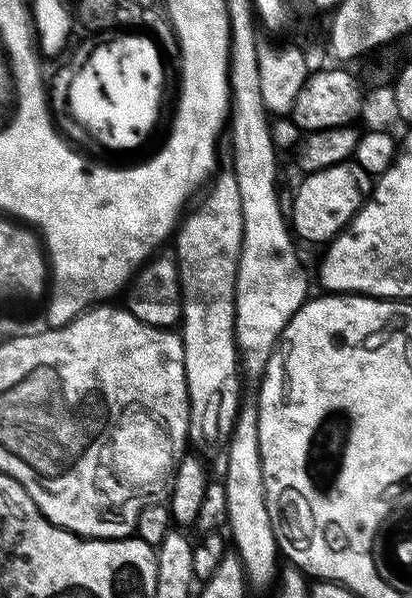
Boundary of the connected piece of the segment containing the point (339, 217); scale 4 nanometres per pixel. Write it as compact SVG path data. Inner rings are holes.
M351 160L314 170L303 180L305 181L297 187L296 194L292 197L292 213L290 209L290 225L301 242L331 242L346 226L351 225L356 212L363 209L366 198L374 188L369 173Z

